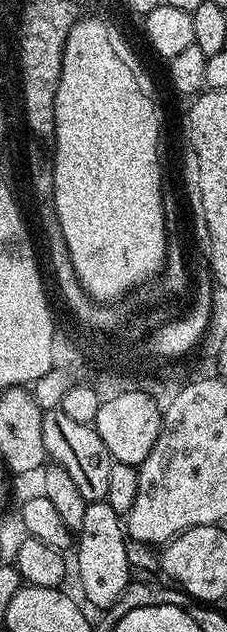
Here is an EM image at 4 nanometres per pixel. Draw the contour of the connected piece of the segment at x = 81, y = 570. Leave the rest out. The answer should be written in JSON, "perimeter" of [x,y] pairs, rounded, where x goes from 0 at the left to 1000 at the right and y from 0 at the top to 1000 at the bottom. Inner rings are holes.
{"perimeter":[[[471,793],[396,794],[374,802],[366,829],[330,851],[339,870],[339,915],[357,919],[370,951],[410,959],[471,962],[524,949],[524,937],[577,919],[577,897],[559,886],[559,839],[537,815],[489,804]]]}

